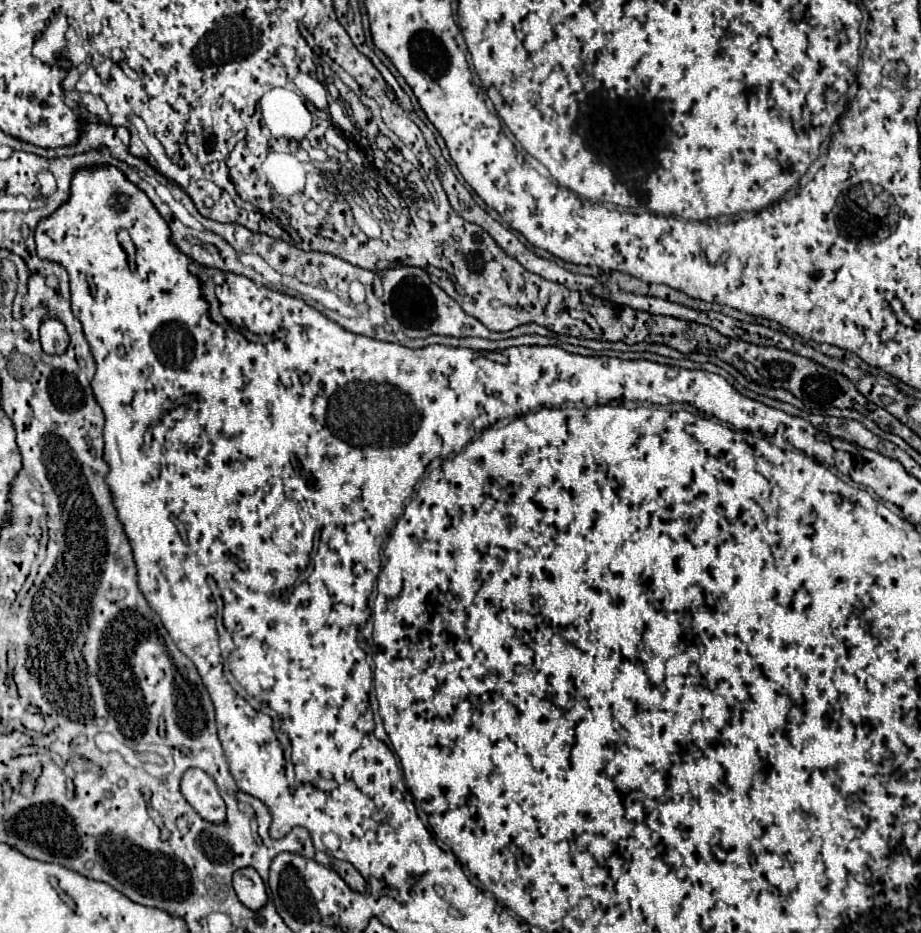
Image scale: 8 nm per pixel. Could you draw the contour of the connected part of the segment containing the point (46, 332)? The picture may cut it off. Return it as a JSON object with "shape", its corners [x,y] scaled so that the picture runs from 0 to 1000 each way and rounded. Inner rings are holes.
{"shape":[[[50,341],[43,347],[43,369],[50,379],[67,379],[74,373],[76,360],[63,341]]]}

